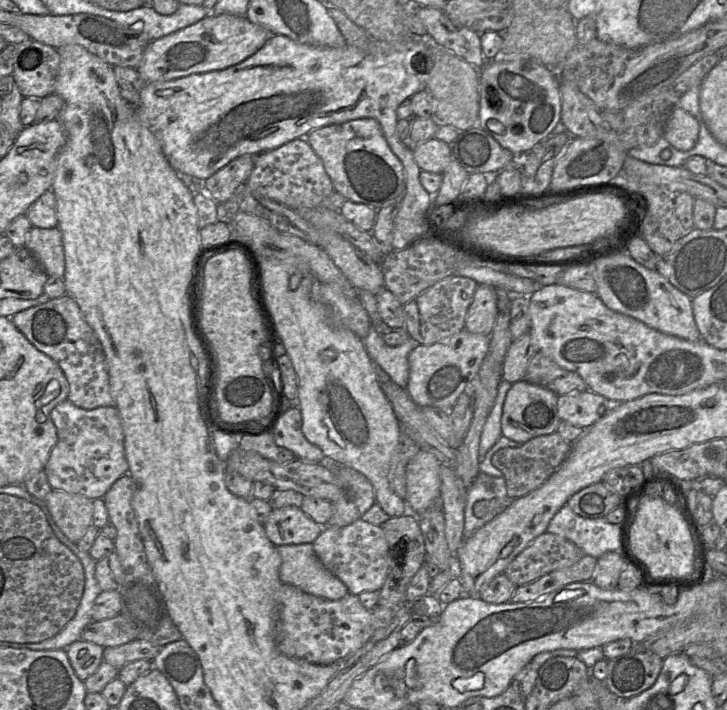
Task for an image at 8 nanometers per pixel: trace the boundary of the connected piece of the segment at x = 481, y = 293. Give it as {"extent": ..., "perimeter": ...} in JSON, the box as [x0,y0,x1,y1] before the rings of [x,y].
{"extent":[464,284,498,336],"perimeter":[[[480,284],[467,310],[464,329],[484,336],[490,336],[498,314],[496,288]]]}

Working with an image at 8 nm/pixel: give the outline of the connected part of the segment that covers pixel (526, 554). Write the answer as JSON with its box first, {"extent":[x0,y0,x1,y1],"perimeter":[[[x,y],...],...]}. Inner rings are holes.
{"extent":[503,532,584,587],"perimeter":[[[545,532],[513,559],[503,574],[520,587],[555,570],[571,566],[584,555],[583,551],[569,540]]]}

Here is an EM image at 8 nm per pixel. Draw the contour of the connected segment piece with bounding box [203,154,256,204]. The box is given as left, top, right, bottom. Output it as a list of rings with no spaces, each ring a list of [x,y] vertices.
[[[243,155],[203,182],[203,190],[218,204],[228,202],[236,188],[250,176],[256,155]]]

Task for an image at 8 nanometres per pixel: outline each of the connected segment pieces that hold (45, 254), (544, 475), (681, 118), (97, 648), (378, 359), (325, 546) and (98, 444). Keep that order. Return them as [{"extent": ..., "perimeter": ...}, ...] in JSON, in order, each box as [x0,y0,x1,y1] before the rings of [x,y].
[{"extent":[26,227,65,280],"perimeter":[[[32,227],[28,233],[26,248],[38,259],[48,276],[57,276],[64,280],[65,257],[62,234],[58,227]]]},{"extent":[492,432,574,498],"perimeter":[[[557,432],[534,437],[517,448],[506,447],[492,457],[493,465],[498,468],[506,482],[508,495],[521,498],[538,489],[561,466],[574,443],[563,439]]]},{"extent":[662,105,699,150],"perimeter":[[[676,105],[666,120],[662,137],[677,150],[691,150],[699,138],[699,122]]]},{"extent":[66,639,104,681],"perimeter":[[[82,639],[70,644],[66,652],[75,674],[82,681],[92,675],[104,661],[104,647]]]},{"extent":[363,324,419,389],"perimeter":[[[386,324],[376,325],[370,329],[363,343],[371,360],[405,389],[409,378],[408,356],[419,344],[409,337],[402,345],[388,346],[382,335],[394,331],[398,330],[389,328]]]},{"extent":[312,519,390,593],"perimeter":[[[362,519],[343,527],[324,526],[312,546],[319,560],[345,584],[349,593],[380,592],[390,568],[388,544],[380,526]]]},{"extent":[43,400,128,500],"perimeter":[[[68,400],[51,411],[58,440],[43,469],[52,489],[81,494],[94,500],[103,498],[113,483],[128,473],[124,451],[124,432],[116,407],[83,409]]]}]

